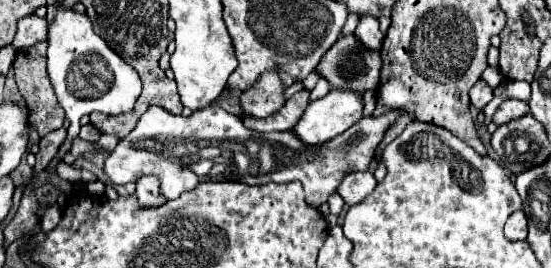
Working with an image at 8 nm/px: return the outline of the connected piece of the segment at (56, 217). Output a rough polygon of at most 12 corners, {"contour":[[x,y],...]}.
{"contour":[[47,205],[39,217],[45,233],[55,229],[61,221],[61,207]]}

